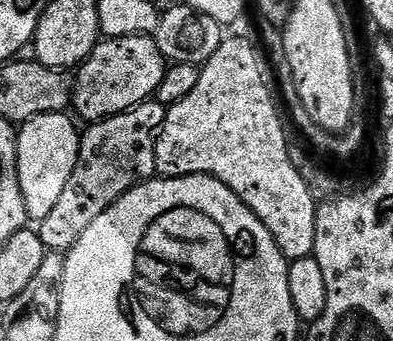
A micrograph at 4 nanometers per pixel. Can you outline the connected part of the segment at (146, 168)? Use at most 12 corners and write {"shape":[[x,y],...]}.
{"shape":[[167,108],[97,120],[37,231],[68,253],[155,170]]}

